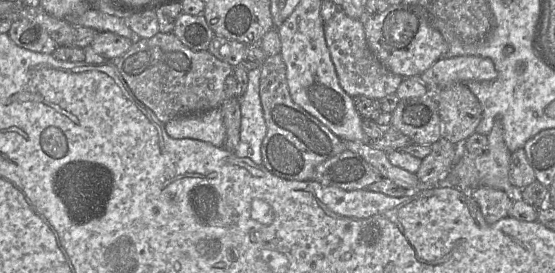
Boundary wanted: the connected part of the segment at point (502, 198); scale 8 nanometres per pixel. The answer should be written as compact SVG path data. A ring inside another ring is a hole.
M477 187L469 191L477 202L487 223L495 223L509 216L514 201L514 193L491 187Z

